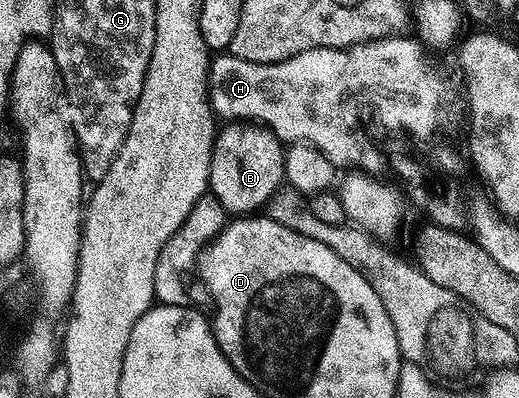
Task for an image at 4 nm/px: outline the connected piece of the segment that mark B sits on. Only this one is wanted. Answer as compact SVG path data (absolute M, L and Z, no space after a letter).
M232 121L221 126L216 132L216 142L212 145L212 160L210 161L210 177L208 186L215 202L224 206L225 212L240 217L245 213L255 212L263 208L269 196L284 182L284 156L286 147L275 133L255 121Z

